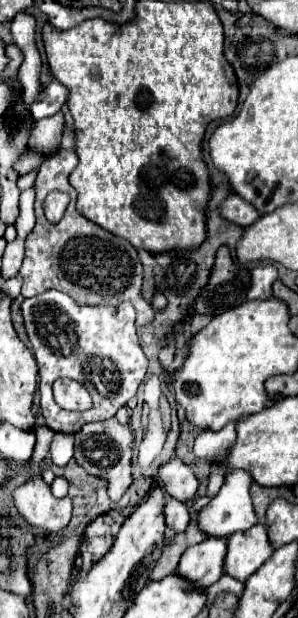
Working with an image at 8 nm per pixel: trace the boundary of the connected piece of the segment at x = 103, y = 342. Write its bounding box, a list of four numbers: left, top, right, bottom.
[22,290,148,434]

